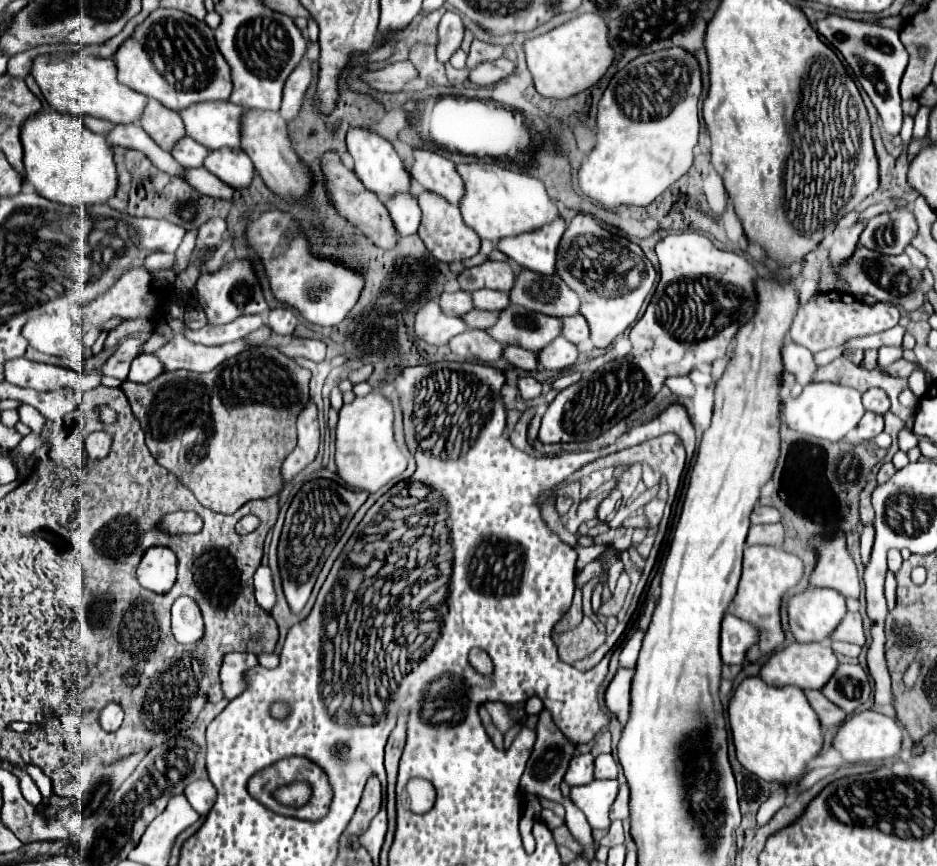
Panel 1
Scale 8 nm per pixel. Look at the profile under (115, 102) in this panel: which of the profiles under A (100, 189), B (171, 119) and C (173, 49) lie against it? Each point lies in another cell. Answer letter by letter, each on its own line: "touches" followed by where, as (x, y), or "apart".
A: touches (67, 113)
B: touches (143, 110)
C: touches (126, 84)

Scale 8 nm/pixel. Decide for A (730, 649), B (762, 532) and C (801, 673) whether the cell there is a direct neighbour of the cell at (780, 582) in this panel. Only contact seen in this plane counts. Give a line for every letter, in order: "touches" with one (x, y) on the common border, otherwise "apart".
A: touches (749, 624)
B: touches (764, 544)
C: touches (775, 651)

